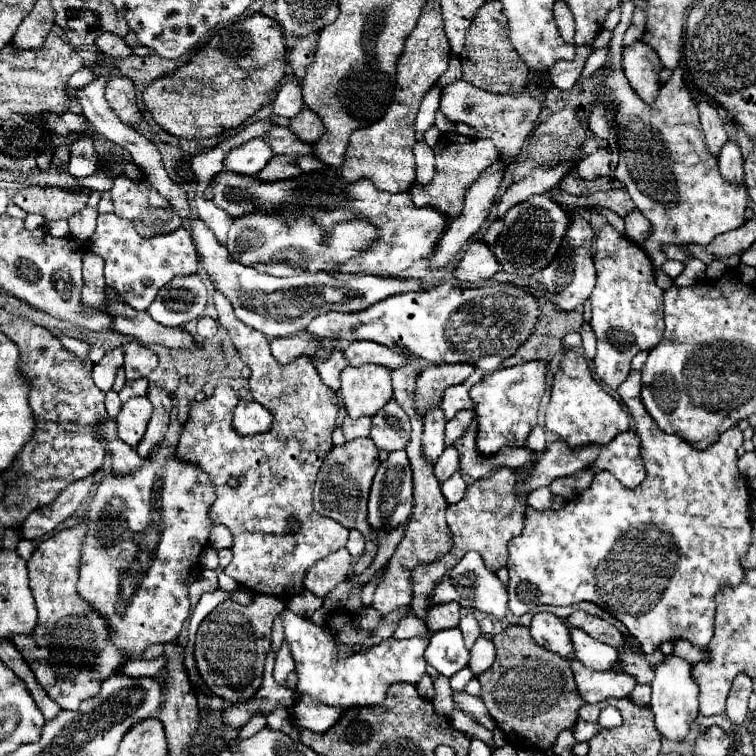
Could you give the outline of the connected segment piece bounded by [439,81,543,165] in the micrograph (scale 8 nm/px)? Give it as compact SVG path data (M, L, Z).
M455 81L447 87L443 87L439 111L449 121L463 121L469 127L477 129L479 139L491 139L499 149L501 161L505 165L511 165L515 161L523 141L527 139L527 135L535 127L535 121L537 121L537 115L539 115L541 107L543 107L541 97L533 97L527 89L523 89L521 93L491 95L487 91L475 89L473 85L465 83L465 81Z

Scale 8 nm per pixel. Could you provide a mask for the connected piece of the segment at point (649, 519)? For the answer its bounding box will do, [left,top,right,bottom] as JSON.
[509,353,751,653]

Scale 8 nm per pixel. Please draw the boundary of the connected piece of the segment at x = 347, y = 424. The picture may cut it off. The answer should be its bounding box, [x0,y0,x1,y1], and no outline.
[343,417,371,439]

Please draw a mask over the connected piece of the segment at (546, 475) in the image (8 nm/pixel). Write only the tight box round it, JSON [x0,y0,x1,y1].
[523,441,601,495]

